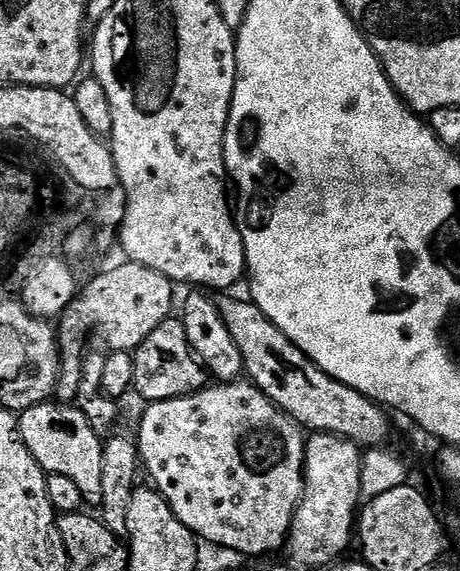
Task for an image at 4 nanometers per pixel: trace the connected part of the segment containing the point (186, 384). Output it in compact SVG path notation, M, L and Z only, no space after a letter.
M171 316L144 340L133 351L134 355L134 389L135 395L143 398L143 403L149 404L160 400L176 400L180 396L195 394L205 390L208 385L208 371L202 365L201 358L194 353L188 340L188 332L177 317Z

